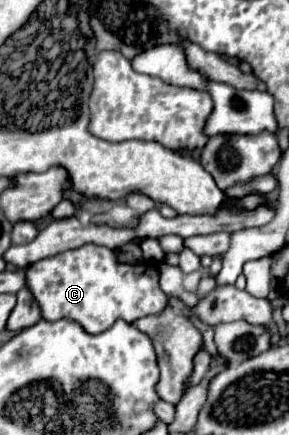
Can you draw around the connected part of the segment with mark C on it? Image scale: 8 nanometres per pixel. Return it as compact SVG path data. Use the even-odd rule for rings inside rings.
M81 245L77 249L63 251L53 257L45 257L25 271L25 287L37 301L41 309L41 317L45 321L59 321L59 319L73 319L77 321L87 333L97 335L107 331L117 319L125 323L135 323L147 315L157 315L169 305L169 297L159 287L159 263L155 261L141 261L141 265L121 263L117 253L109 247L101 245Z

